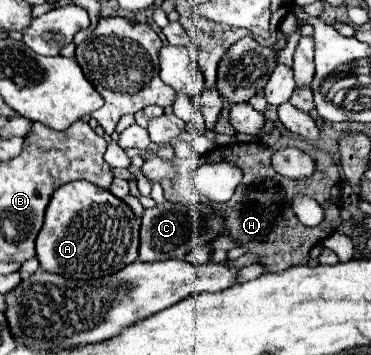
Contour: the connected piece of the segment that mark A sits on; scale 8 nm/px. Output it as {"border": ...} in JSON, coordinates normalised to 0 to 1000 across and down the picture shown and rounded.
{"border":[[[229,507],[154,530],[121,597],[121,631],[100,665],[100,732],[111,755],[175,783],[251,789],[299,777],[369,732],[375,614],[310,546]]]}

